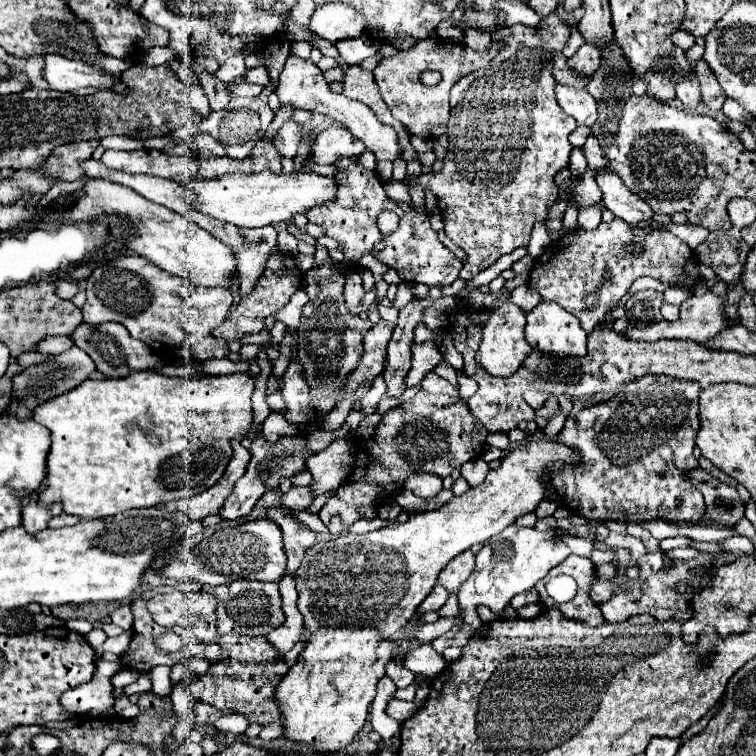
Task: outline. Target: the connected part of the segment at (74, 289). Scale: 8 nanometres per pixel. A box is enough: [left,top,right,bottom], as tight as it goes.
[55,280,81,298]

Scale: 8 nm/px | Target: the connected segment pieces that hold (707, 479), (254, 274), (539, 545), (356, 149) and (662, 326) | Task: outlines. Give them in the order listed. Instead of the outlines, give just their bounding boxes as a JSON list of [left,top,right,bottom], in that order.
[[669,468,745,528],[235,226,277,298],[457,524,595,628],[297,126,365,172],[625,292,729,342]]

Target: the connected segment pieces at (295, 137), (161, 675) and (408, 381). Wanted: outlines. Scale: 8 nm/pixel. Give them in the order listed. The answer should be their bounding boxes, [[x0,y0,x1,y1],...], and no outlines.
[[273,120,301,158],[149,666,173,696],[405,342,443,388]]

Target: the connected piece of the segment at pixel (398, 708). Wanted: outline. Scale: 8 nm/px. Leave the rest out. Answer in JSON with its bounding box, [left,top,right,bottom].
[387,698,415,722]

